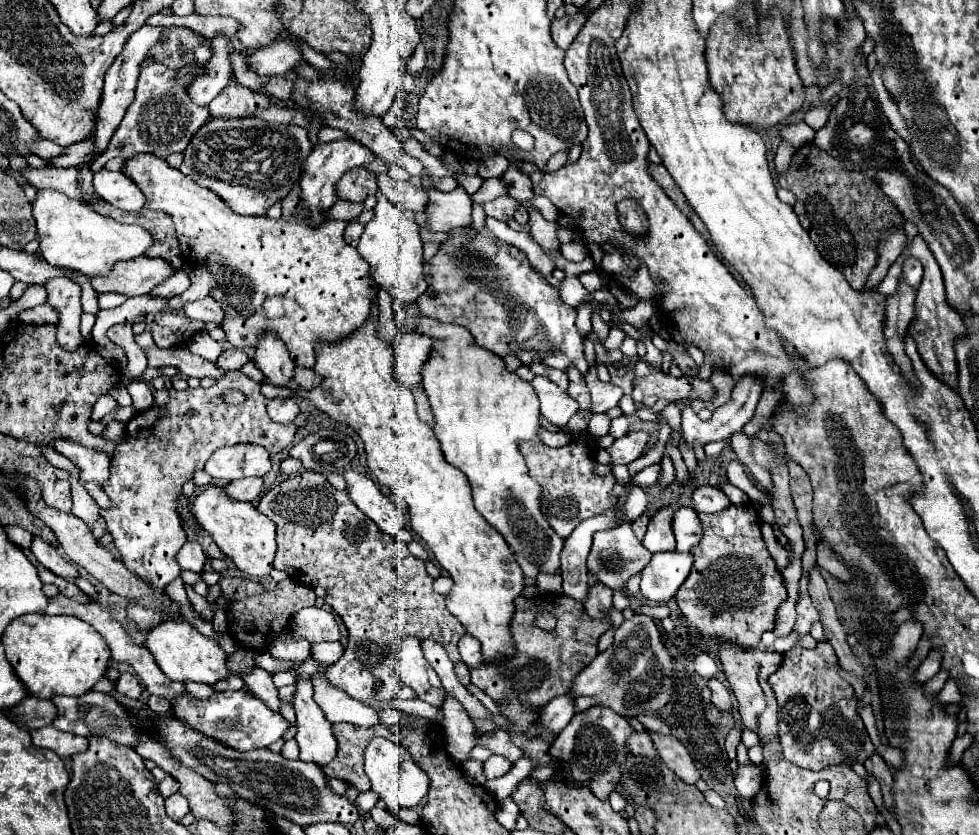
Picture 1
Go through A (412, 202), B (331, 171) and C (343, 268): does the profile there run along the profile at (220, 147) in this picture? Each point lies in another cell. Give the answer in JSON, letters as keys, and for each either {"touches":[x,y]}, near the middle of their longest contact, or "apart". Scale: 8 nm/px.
{"A":"apart","B":{"touches":[306,157]},"C":{"touches":[218,195]}}

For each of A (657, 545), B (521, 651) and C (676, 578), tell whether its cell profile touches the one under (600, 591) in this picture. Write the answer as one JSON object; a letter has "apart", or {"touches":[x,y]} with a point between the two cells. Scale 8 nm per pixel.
{"A":"apart","B":{"touches":[589,616]},"C":"apart"}

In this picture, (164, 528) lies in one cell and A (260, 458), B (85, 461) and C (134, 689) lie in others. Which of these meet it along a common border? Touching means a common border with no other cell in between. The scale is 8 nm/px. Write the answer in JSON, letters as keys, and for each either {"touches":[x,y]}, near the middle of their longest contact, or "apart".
{"A":{"touches":[237,443]},"B":{"touches":[109,475]},"C":"apart"}

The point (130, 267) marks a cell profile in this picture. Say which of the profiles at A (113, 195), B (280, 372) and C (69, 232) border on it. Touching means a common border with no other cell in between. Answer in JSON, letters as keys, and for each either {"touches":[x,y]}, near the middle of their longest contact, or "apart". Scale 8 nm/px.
{"A":"apart","B":"apart","C":{"touches":[114,266]}}

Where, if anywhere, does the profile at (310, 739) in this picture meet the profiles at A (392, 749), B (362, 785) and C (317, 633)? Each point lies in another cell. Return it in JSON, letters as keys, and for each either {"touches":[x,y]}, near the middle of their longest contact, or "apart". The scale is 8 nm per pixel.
{"A":"apart","B":{"touches":[337,745]},"C":"apart"}

